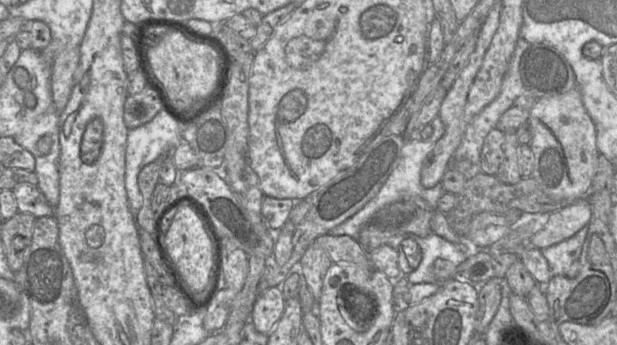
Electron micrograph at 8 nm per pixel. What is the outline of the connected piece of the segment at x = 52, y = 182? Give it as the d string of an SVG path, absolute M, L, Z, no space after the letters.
M51 141L50 151L46 155L40 154L39 151L35 152L37 155L34 155L34 173L38 179L38 188L48 203L55 208L59 200L59 141Z

